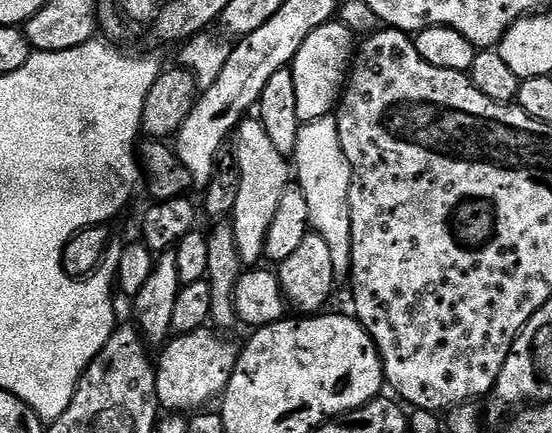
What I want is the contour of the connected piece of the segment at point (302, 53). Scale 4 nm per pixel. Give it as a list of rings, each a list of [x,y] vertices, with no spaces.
[[[340,22],[317,26],[317,30],[313,30],[309,38],[305,38],[301,50],[297,50],[290,65],[293,87],[297,90],[297,118],[301,122],[319,120],[322,116],[332,115],[336,111],[356,48],[356,37],[346,24]]]

